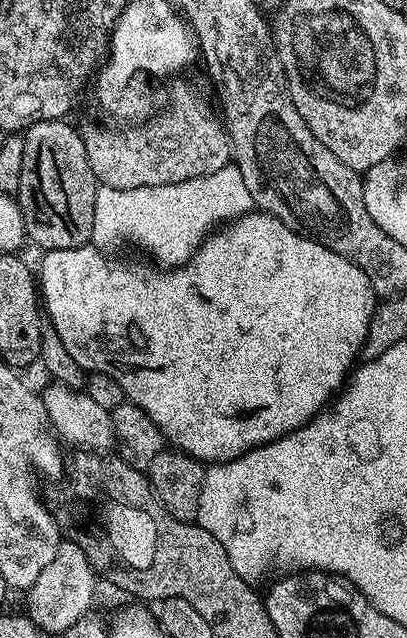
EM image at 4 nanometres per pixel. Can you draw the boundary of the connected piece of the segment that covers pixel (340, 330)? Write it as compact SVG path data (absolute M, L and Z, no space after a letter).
M250 211L235 221L222 224L220 228L206 237L205 242L198 247L197 252L184 265L169 267L164 271L158 271L156 268L153 268L154 270L128 269L125 265L112 265L105 258L108 256L92 244L81 245L78 249L51 249L42 257L45 258L41 261L41 273L39 269L39 297L43 302L43 309L47 314L48 324L57 332L59 339L63 339L63 347L67 347L67 352L71 355L71 359L75 359L75 363L79 363L79 367L89 373L102 373L111 379L115 379L115 383L119 383L119 387L123 387L126 398L132 404L139 406L143 411L147 411L147 415L151 415L151 419L160 427L161 434L163 434L166 442L172 448L180 449L182 453L191 455L196 461L202 463L234 461L236 457L242 457L244 453L257 448L258 445L265 445L269 441L279 439L291 431L303 428L308 421L313 420L326 405L334 400L335 394L346 384L351 370L358 364L361 348L365 346L365 340L367 339L367 327L371 323L371 315L375 308L375 294L371 283L367 279L367 275L363 275L363 271L359 267L355 267L355 263L351 263L343 255L331 251L327 246L320 245L318 241L313 241L310 237L304 237L303 234L297 233L291 227L287 227L287 223L275 219L271 214L260 211Z

